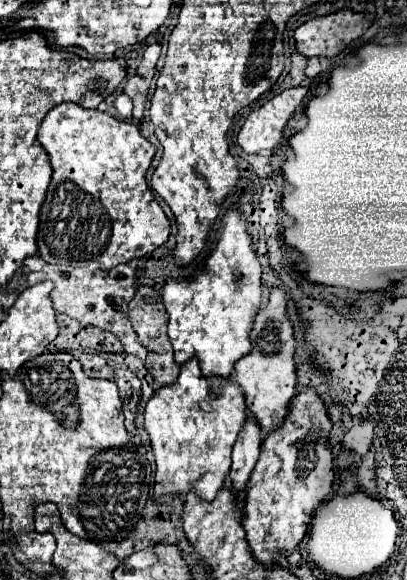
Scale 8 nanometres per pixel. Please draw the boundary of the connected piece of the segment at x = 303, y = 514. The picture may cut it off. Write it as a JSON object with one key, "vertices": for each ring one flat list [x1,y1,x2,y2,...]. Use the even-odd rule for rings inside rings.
{"vertices":[[302,387,290,401,284,423,262,441,260,459,246,485,246,521,242,523,250,549,260,563,280,563,282,557,290,555,304,539,314,509,328,497,334,479,328,445,330,429,332,419,322,395,312,387]]}

